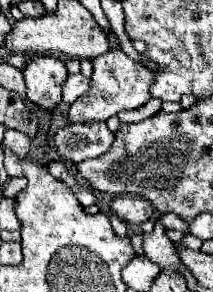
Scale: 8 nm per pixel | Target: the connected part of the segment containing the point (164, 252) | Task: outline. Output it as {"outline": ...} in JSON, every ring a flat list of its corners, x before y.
{"outline":[[156,222,154,232,142,234,142,250,144,256,148,256,152,262,156,262,162,270,180,270,184,264,176,256,174,244,166,238,166,230,162,222]]}

